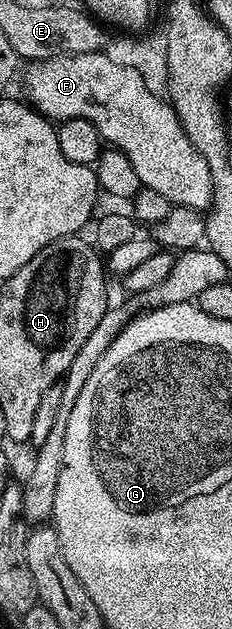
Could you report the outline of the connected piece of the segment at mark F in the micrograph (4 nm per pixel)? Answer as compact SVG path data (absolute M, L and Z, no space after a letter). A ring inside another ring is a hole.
M96 51L95 53L60 55L59 57L51 57L50 59L38 59L30 62L28 67L29 72L25 75L25 91L29 94L27 96L28 102L36 110L40 111L46 119L50 121L64 121L66 119L86 119L87 121L91 121L91 125L96 129L102 140L106 144L112 145L116 150L121 151L131 161L131 166L135 168L135 173L139 173L141 186L150 187L157 190L158 193L163 193L163 197L167 197L167 201L171 201L174 207L190 207L202 213L208 212L209 207L213 204L213 186L211 185L211 169L207 169L207 161L203 161L203 153L199 153L199 149L195 149L195 145L191 145L191 141L187 137L187 133L175 113L172 102L156 96L155 93L151 93L150 89L147 89L147 85L144 84L143 77L135 69L112 62L110 58L103 55L100 51Z

